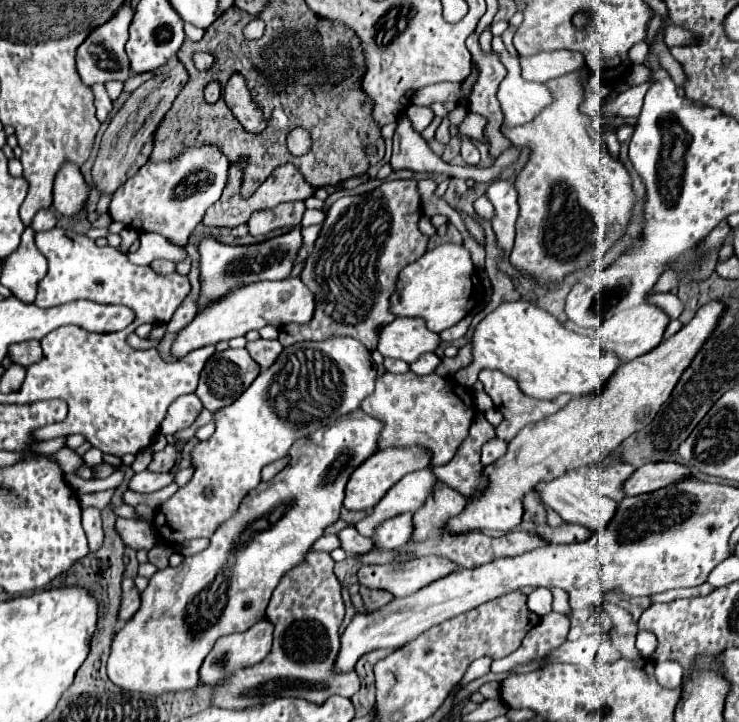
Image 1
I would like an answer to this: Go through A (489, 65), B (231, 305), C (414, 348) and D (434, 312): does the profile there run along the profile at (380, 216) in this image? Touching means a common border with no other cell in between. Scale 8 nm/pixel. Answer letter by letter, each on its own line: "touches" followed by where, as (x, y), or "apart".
A: apart
B: touches (314, 305)
C: touches (380, 329)
D: touches (397, 281)

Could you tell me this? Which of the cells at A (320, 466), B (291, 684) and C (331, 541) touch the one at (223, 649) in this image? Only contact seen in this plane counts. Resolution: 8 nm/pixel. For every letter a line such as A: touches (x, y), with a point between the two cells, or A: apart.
A: touches (219, 638)
B: touches (261, 660)
C: apart

